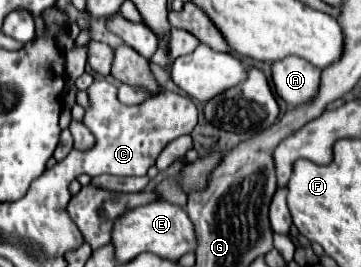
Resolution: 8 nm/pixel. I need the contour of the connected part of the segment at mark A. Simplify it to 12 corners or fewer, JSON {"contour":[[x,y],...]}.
{"contour":[[289,56],[273,64],[275,92],[303,106],[319,92],[321,70]]}

